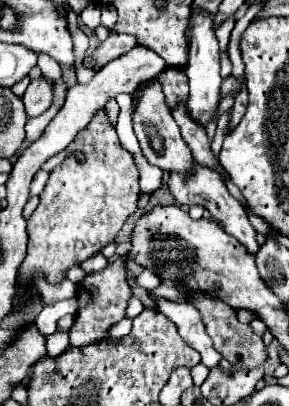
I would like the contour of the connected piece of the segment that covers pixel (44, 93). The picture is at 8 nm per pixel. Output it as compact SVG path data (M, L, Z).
M46 78L32 80L22 100L24 100L24 106L26 106L28 118L40 116L52 104L52 86L50 86L50 82Z

